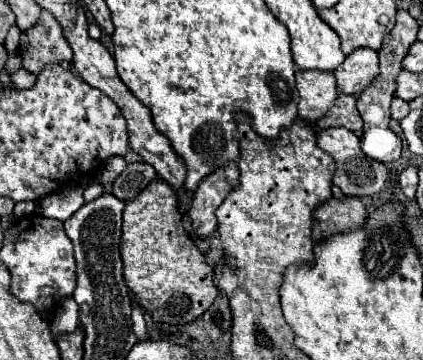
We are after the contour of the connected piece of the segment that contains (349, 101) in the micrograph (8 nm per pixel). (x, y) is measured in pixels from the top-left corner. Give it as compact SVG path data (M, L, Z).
M338 93L332 109L328 109L328 113L324 117L320 117L316 121L316 125L320 129L342 125L342 127L358 133L362 129L362 119L360 119L360 113L356 109L356 97L354 95Z

